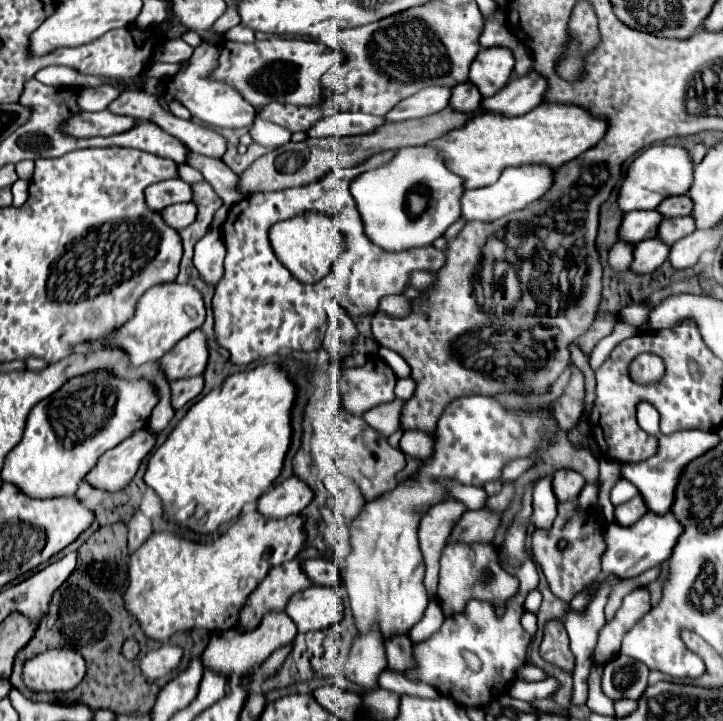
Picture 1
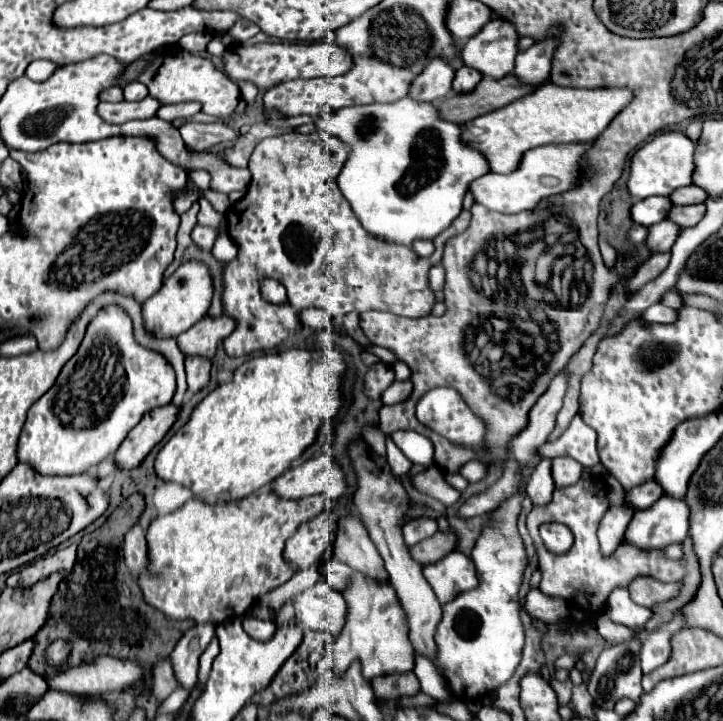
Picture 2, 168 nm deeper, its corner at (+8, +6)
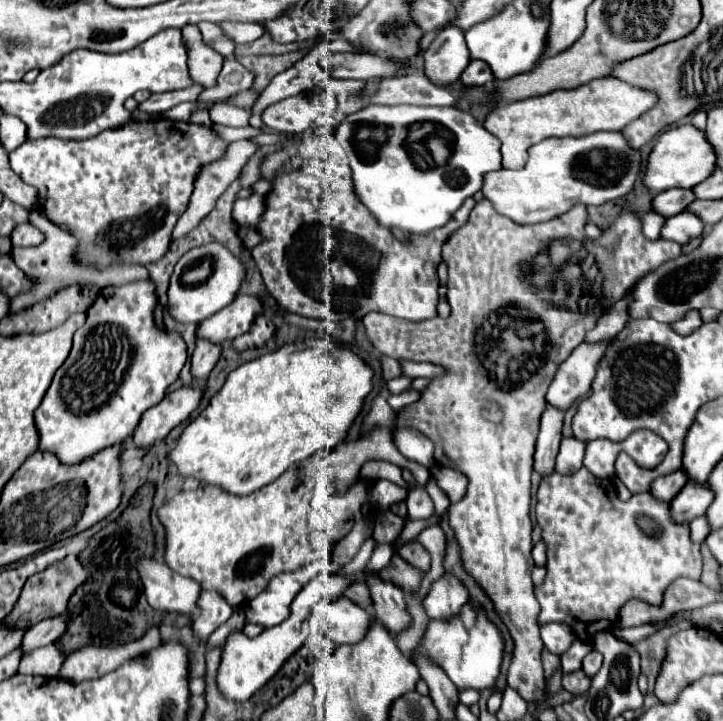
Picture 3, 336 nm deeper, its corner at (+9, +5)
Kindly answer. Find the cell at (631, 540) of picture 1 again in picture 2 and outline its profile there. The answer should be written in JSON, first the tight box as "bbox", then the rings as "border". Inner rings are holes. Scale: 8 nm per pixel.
{"bbox":[623,498,687,550],"border":[[[659,498],[645,510],[635,510],[623,542],[641,550],[663,550],[687,538],[687,504],[677,498]]]}

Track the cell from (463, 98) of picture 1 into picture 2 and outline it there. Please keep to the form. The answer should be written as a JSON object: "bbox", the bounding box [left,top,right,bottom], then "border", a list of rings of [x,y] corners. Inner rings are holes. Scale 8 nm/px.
{"bbox":[453,66,483,94],"border":[[[461,66],[457,72],[455,72],[455,78],[453,78],[453,92],[457,94],[465,94],[465,92],[471,92],[479,80],[483,76],[477,72],[477,70],[471,70],[467,66]]]}

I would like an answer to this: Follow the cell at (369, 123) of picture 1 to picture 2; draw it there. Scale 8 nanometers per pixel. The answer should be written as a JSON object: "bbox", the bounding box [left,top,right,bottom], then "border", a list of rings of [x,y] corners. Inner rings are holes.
{"bbox":[315,96,489,246],"border":[[[409,96],[391,104],[347,106],[337,112],[323,112],[315,120],[315,126],[317,130],[339,136],[345,144],[351,144],[351,156],[337,178],[339,190],[351,204],[363,230],[391,244],[411,246],[421,238],[433,240],[459,216],[467,186],[489,172],[487,160],[477,150],[463,146],[459,138],[461,128],[457,124],[443,122],[435,114],[433,104],[415,102]]]}

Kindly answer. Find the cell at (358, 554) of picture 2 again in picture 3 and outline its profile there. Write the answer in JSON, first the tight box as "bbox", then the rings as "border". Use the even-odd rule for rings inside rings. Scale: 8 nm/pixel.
{"bbox":[366,575,412,637],"border":[[[370,575],[366,583],[370,587],[370,595],[374,601],[376,621],[382,623],[392,637],[398,637],[412,623],[404,591],[398,591],[398,587],[390,587],[390,583],[378,583],[376,575]]]}

